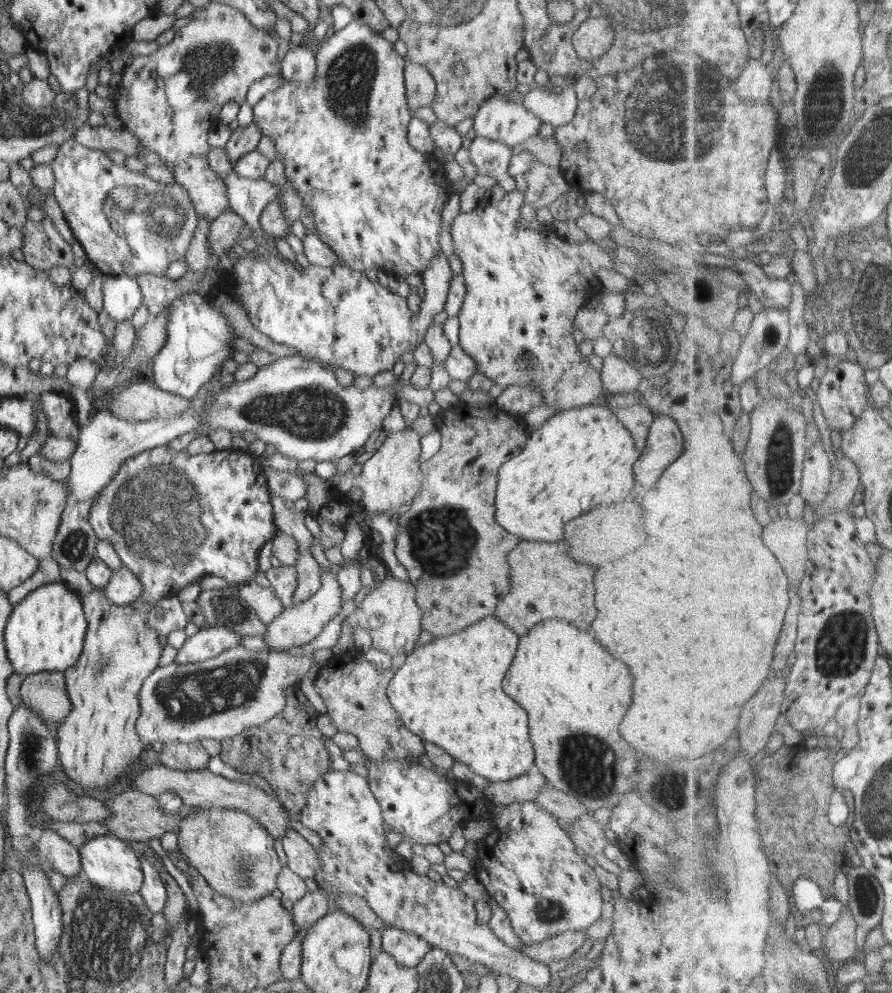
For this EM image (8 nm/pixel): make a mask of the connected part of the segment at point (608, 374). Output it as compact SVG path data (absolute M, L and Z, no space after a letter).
M610 355L601 370L601 381L606 394L623 397L641 390L642 374L626 360Z

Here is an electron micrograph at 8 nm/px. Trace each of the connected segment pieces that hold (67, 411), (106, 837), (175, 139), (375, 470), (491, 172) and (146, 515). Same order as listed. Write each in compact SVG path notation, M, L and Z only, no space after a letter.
M44 391L41 396L42 411L48 418L50 435L78 441L79 425L75 420L75 402L68 394Z
M100 834L86 841L79 848L81 869L92 885L114 896L131 896L139 893L144 879L139 857L128 842L110 834Z
M213 1L203 8L198 7L192 15L194 19L185 26L178 28L175 37L170 43L165 46L159 46L159 50L156 50L156 53L140 54L134 58L132 63L128 63L128 66L124 68L124 74L120 84L113 90L112 99L115 100L115 114L119 115L120 122L123 122L122 130L134 133L140 139L142 146L156 153L163 160L164 165L173 172L175 182L187 190L188 198L192 202L198 217L204 217L213 221L224 213L226 209L231 208L230 202L228 201L225 181L219 177L209 165L208 155L211 149L211 146L208 144L209 134L219 125L218 114L220 114L222 106L227 102L232 102L232 100L239 104L245 102L246 92L248 92L248 88L250 88L256 80L262 80L262 78L266 76L281 73L281 62L278 61L278 42L272 38L272 36L268 35L268 31L256 28L248 18L242 14L241 10L230 5Z
M402 430L402 432L394 432L387 434L381 448L362 465L362 473L355 481L355 487L362 490L362 498L360 505L369 512L380 514L381 512L398 511L400 506L404 504L412 504L416 495L421 491L420 484L422 482L421 464L418 462L421 455L421 436L414 430Z
M482 137L467 142L466 146L469 149L469 158L475 163L480 175L486 174L495 178L498 186L506 193L516 190L514 177L508 175L508 162L512 156L510 146Z
M168 445L156 446L156 449L148 450L147 453L136 454L128 458L120 467L118 474L112 477L112 481L96 494L96 499L88 515L88 522L91 522L92 530L95 530L96 539L104 540L112 544L112 550L120 557L124 566L132 569L134 574L141 580L143 593L140 594L140 602L160 602L160 599L170 597L184 586L192 586L192 583L200 583L201 578L224 578L228 584L243 585L252 582L252 578L258 567L258 554L260 550L272 541L277 534L271 493L267 487L266 470L259 458L251 454L248 449L215 450L211 454L188 454L186 450L170 450Z

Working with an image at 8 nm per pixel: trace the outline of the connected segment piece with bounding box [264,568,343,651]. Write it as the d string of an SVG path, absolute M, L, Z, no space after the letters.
M333 568L321 574L321 587L314 596L304 602L285 607L279 616L267 625L265 642L276 651L304 646L320 634L324 626L342 610L342 605L341 584L337 579L336 568Z

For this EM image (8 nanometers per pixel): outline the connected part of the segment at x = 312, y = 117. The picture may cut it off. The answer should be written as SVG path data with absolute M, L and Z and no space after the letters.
M353 18L342 30L336 31L332 36L325 38L321 42L316 42L316 76L311 86L302 85L303 82L291 82L283 78L282 86L276 91L264 95L260 101L253 106L253 121L263 135L268 135L273 140L280 156L285 164L285 177L288 184L297 190L298 196L302 198L304 209L312 210L312 218L316 225L316 234L322 242L328 244L335 250L341 264L354 270L382 270L382 272L392 272L407 276L408 274L421 274L426 270L433 258L441 250L439 245L439 234L442 227L441 212L452 194L452 182L445 174L441 173L442 163L436 160L431 154L421 153L414 150L408 142L407 128L411 121L409 106L405 95L404 65L406 58L399 56L393 44L384 39L381 34L376 34L372 28L362 21Z

